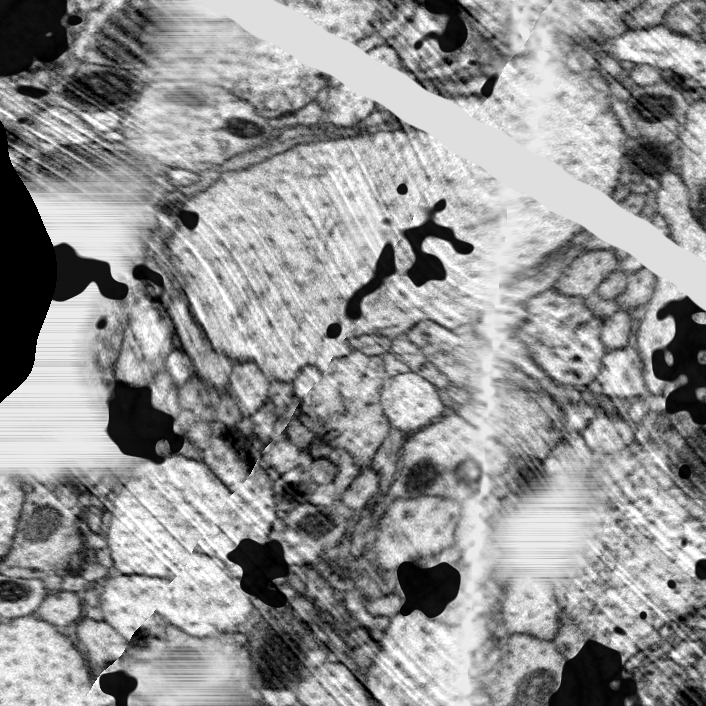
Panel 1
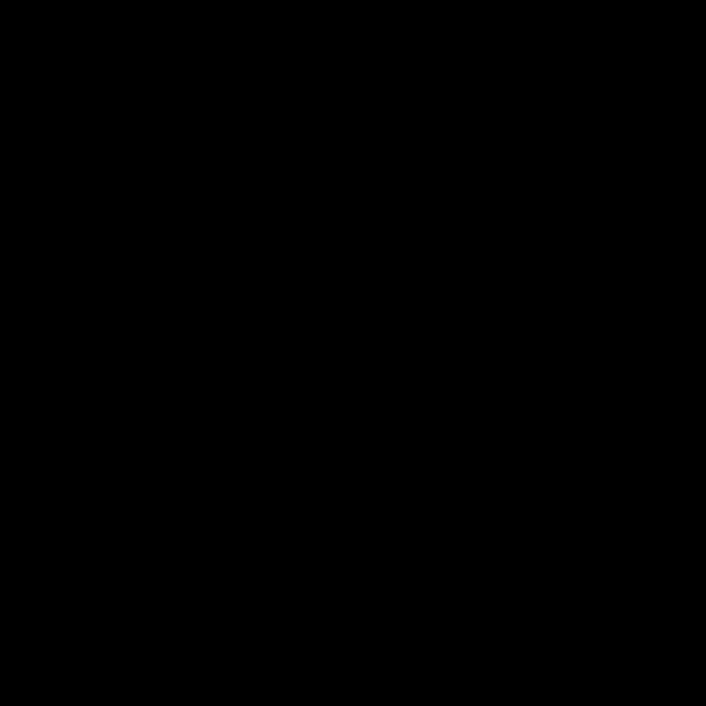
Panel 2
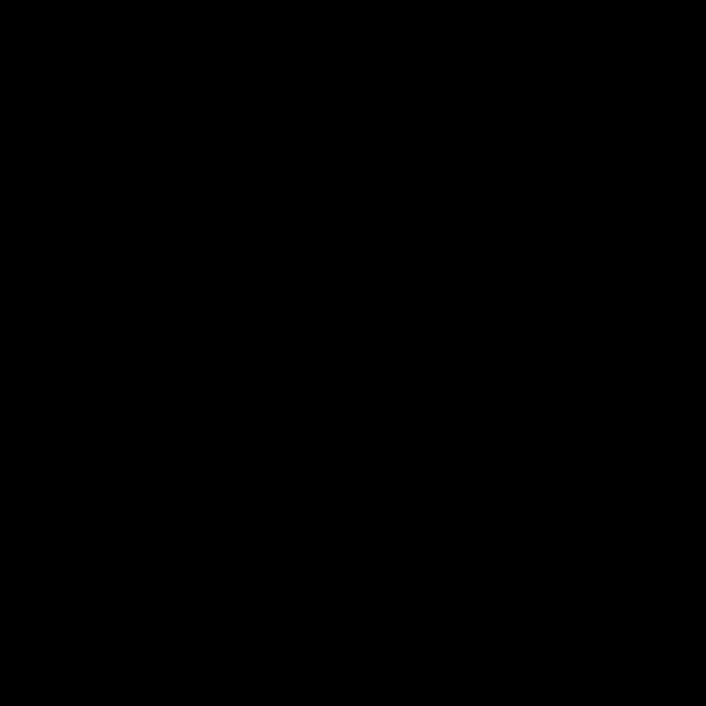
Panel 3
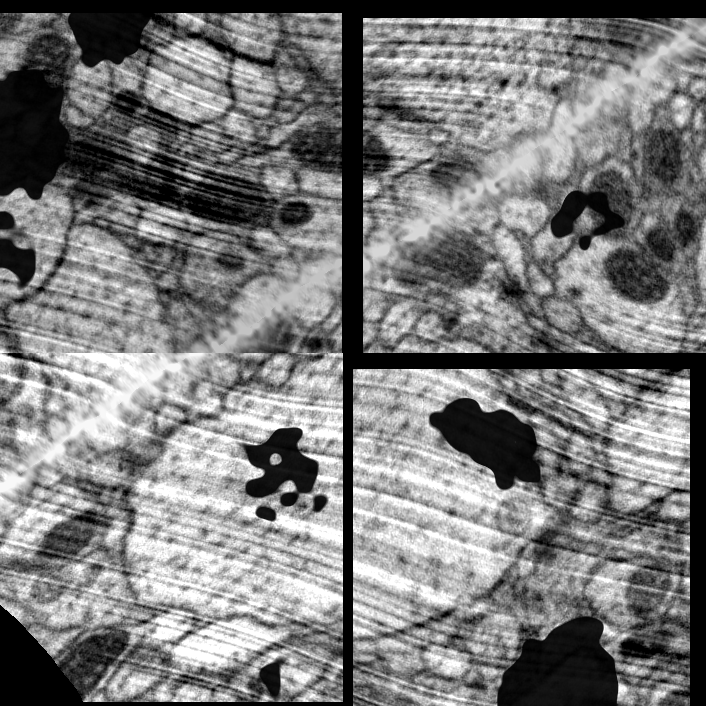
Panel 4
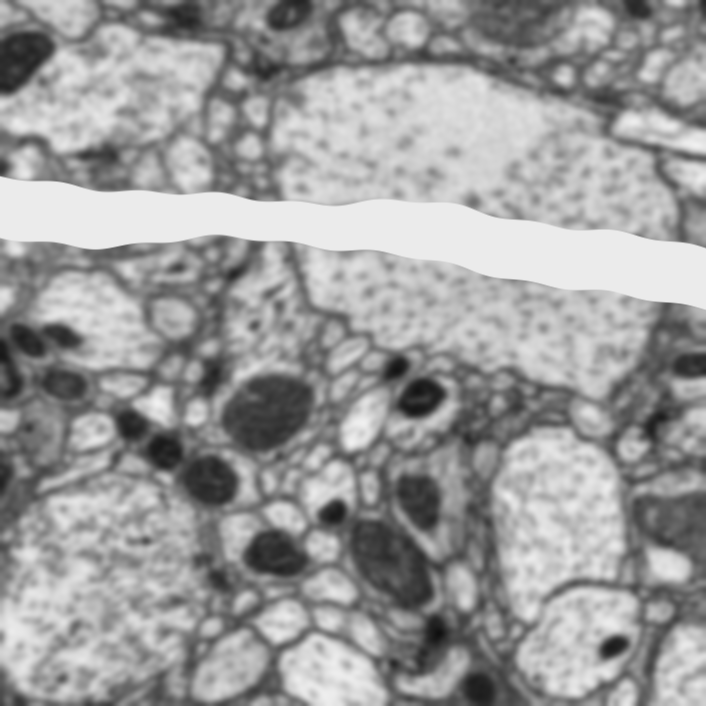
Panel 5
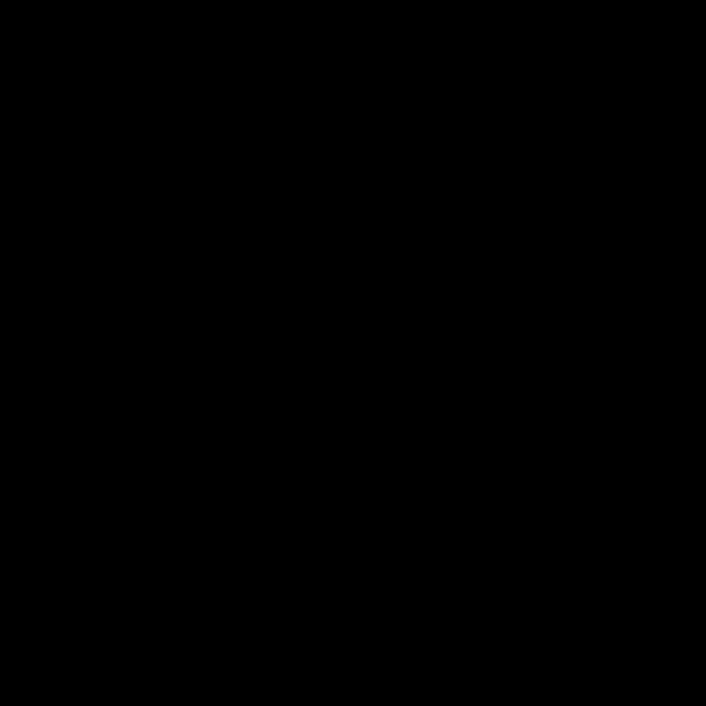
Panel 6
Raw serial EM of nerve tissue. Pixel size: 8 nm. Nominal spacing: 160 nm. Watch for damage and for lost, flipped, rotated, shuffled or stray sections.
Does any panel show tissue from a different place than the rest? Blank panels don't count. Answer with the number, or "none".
none

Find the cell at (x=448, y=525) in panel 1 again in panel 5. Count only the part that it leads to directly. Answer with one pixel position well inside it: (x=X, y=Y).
(x=321, y=546)

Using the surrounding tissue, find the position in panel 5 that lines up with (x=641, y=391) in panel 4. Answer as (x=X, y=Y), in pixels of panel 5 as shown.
(x=113, y=147)

